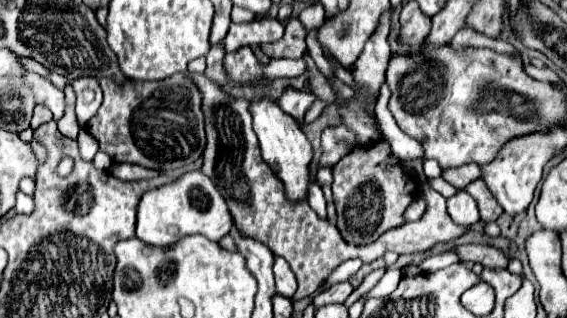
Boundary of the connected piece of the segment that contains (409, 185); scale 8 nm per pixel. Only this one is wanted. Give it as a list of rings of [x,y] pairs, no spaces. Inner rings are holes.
[[[386,139],[374,145],[356,147],[352,155],[342,157],[334,169],[332,195],[336,203],[336,225],[342,239],[350,245],[368,245],[382,233],[404,225],[404,211],[416,197],[416,179],[408,175],[398,163],[390,163],[392,151]]]

